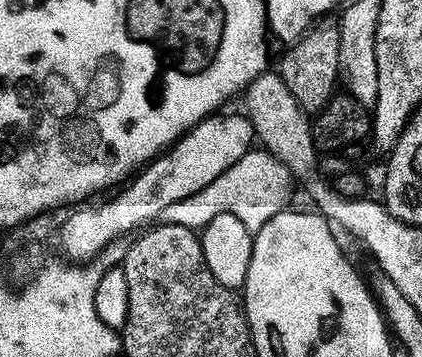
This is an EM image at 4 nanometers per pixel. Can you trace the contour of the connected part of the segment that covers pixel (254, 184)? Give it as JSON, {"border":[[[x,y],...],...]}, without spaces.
{"border":[[[251,148],[246,154],[222,172],[209,186],[190,198],[166,206],[159,214],[161,224],[182,225],[193,230],[203,229],[220,213],[234,214],[252,235],[260,232],[270,218],[285,211],[291,204],[294,177],[289,168],[263,148]]]}

